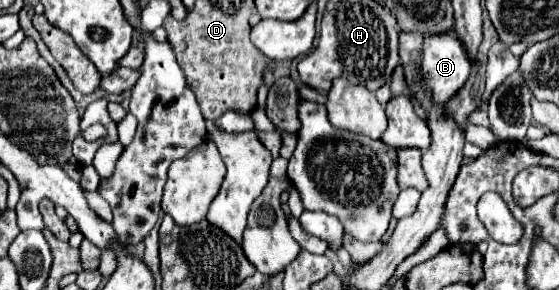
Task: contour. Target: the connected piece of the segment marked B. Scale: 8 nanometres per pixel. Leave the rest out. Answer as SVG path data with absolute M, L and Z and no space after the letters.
M448 30L442 34L430 34L424 38L424 52L422 52L422 86L430 86L434 94L434 102L446 104L458 90L460 86L468 80L470 74L470 58L466 54L466 48L458 40L456 30Z

